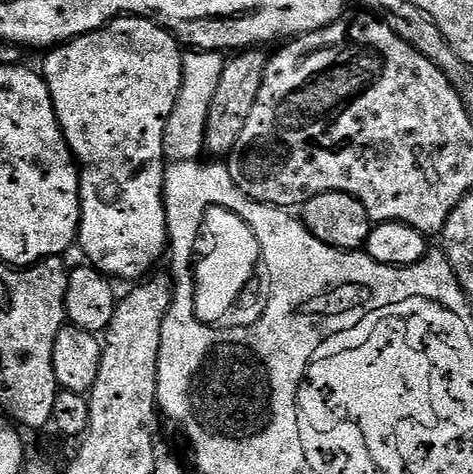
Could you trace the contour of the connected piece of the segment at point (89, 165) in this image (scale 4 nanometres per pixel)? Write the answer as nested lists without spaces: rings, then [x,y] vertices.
[[[124,16],[114,18],[112,22],[94,30],[88,34],[83,34],[80,38],[72,38],[69,42],[64,42],[52,49],[51,54],[43,62],[41,73],[43,81],[49,88],[49,96],[53,100],[55,115],[59,121],[61,132],[65,136],[67,146],[74,154],[79,172],[79,237],[77,239],[78,249],[83,249],[83,254],[88,263],[94,265],[95,269],[106,274],[112,280],[118,278],[131,278],[130,280],[142,280],[156,269],[159,257],[164,257],[169,246],[167,236],[167,205],[163,202],[163,171],[165,169],[165,159],[163,156],[163,141],[165,140],[165,128],[173,108],[177,104],[177,96],[181,88],[183,79],[183,56],[179,42],[174,35],[165,27],[159,26],[155,21],[148,18],[133,18]]]

